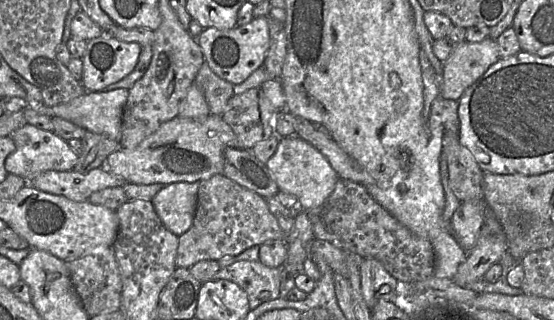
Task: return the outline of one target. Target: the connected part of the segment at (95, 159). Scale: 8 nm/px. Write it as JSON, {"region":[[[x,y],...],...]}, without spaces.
{"region":[[[86,130],[82,141],[82,152],[73,170],[80,173],[87,173],[90,170],[102,167],[105,159],[120,146],[116,140],[103,134],[96,134]]]}

